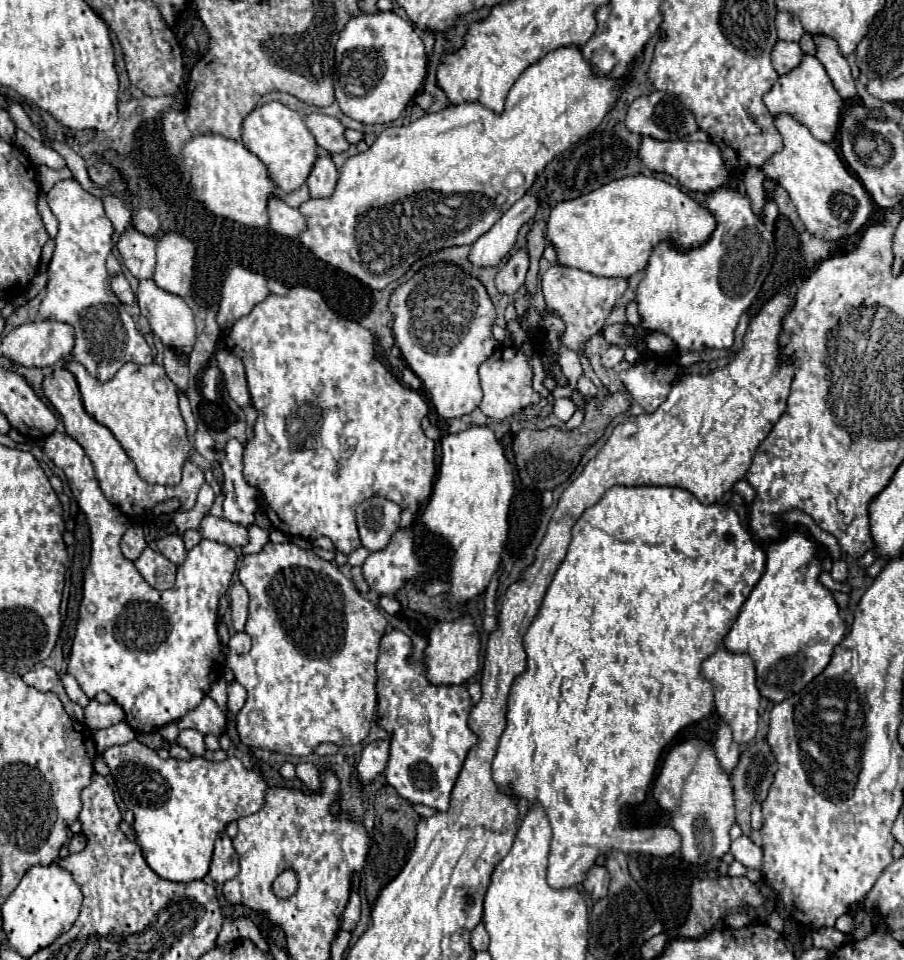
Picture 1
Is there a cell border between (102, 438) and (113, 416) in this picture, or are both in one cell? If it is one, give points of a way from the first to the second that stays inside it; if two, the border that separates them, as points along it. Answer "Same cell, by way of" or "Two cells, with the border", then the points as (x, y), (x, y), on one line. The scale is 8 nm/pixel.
Two cells, with the border (86, 409), (99, 423), (102, 423), (111, 430), (111, 433), (115, 435), (117, 441), (121, 443), (123, 449), (127, 452)

